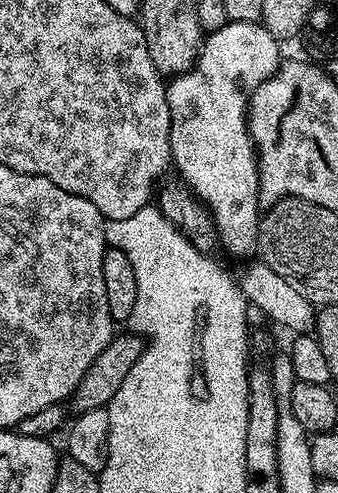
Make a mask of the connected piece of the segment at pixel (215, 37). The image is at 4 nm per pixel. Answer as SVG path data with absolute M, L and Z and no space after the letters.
M229 21L220 30L209 33L205 37L202 51L200 53L200 63L191 68L188 72L182 72L180 75L173 77L166 84L166 97L170 107L170 159L173 167L178 167L178 172L183 181L192 189L195 196L210 209L210 215L214 218L214 226L219 237L224 236L228 243L238 244L242 240L242 224L257 225L260 220L260 205L258 203L258 153L254 140L250 137L248 127L248 109L250 107L250 98L268 77L273 76L280 67L278 60L279 41L274 39L268 30L262 27L261 23L249 24L248 22Z

